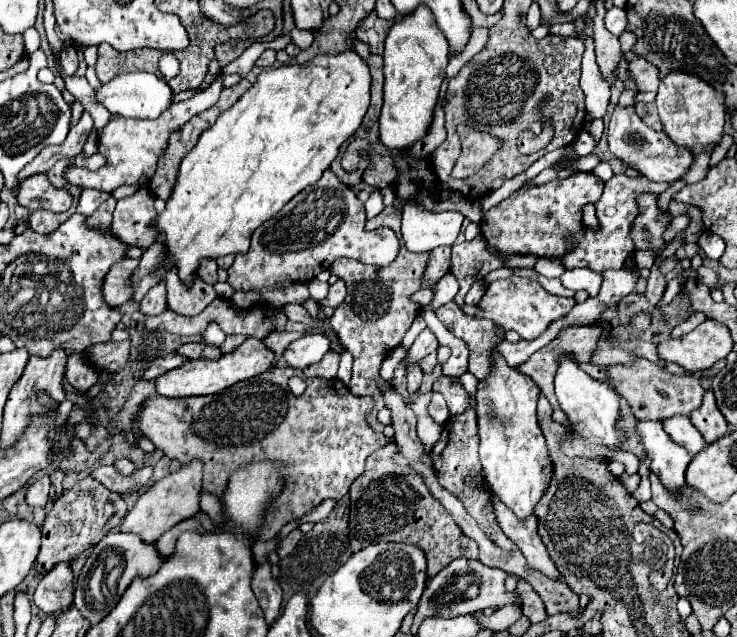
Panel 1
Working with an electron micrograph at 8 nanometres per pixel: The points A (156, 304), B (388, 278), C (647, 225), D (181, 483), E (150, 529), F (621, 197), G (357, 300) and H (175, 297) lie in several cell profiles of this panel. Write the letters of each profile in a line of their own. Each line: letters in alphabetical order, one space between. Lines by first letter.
A
B G
C
D E
F
H

